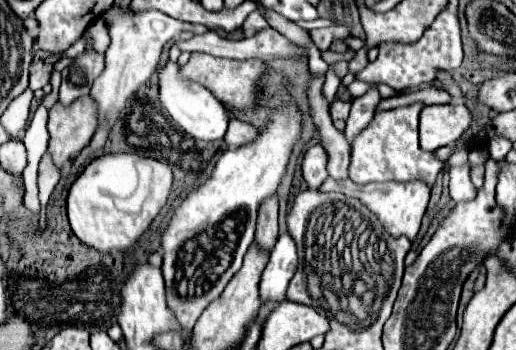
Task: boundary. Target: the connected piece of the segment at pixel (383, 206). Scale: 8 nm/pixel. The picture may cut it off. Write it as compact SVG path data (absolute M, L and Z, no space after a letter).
M328 177L324 181L324 187L320 187L320 191L338 191L338 193L344 193L348 197L358 199L362 205L368 207L370 213L374 213L378 217L382 227L392 237L396 237L396 239L398 237L408 237L410 241L414 241L418 231L420 231L420 223L422 223L422 217L426 213L428 199L430 199L430 189L424 187L424 183L368 183L368 185L356 185L350 179L336 181L336 179Z

